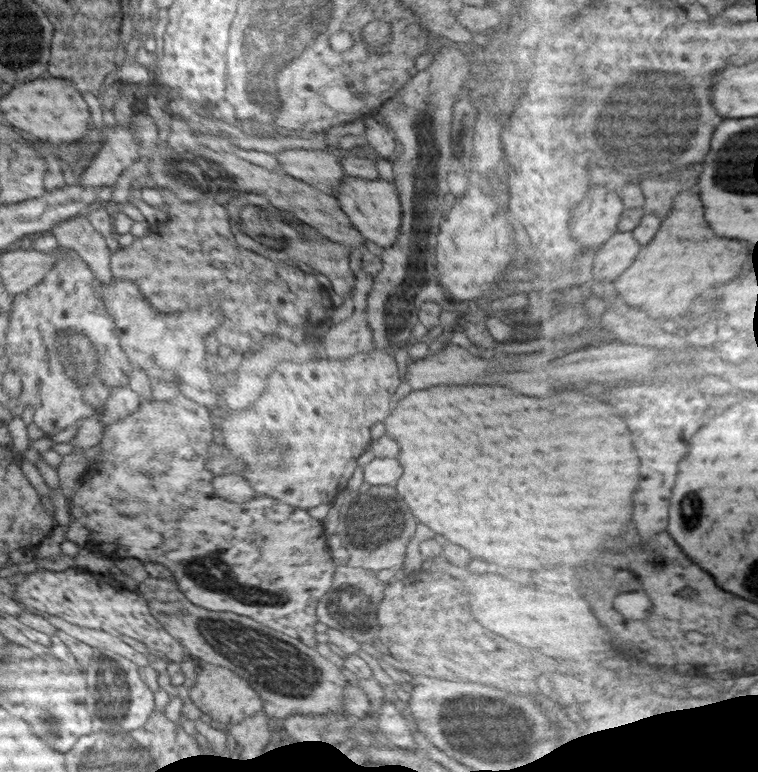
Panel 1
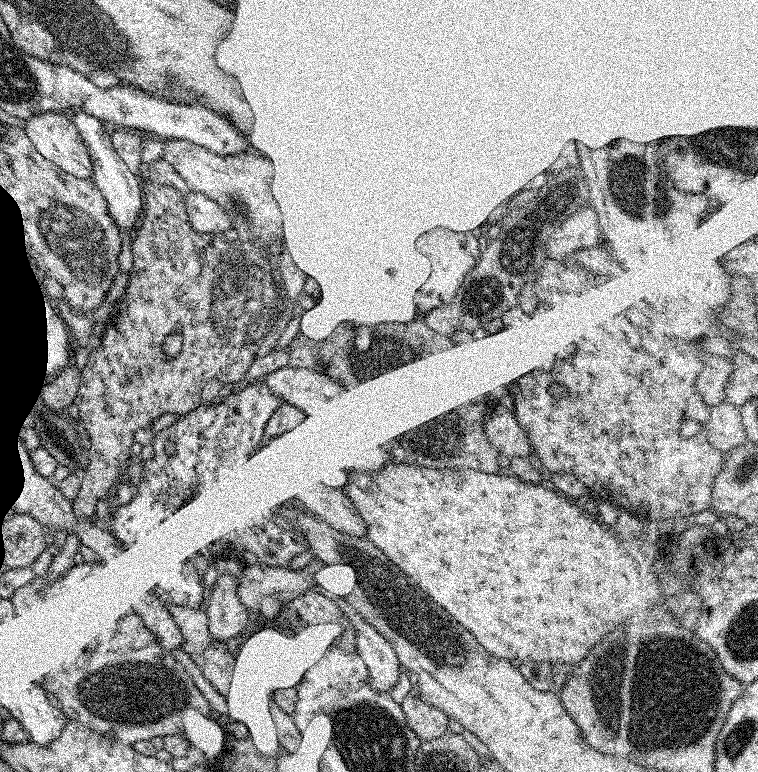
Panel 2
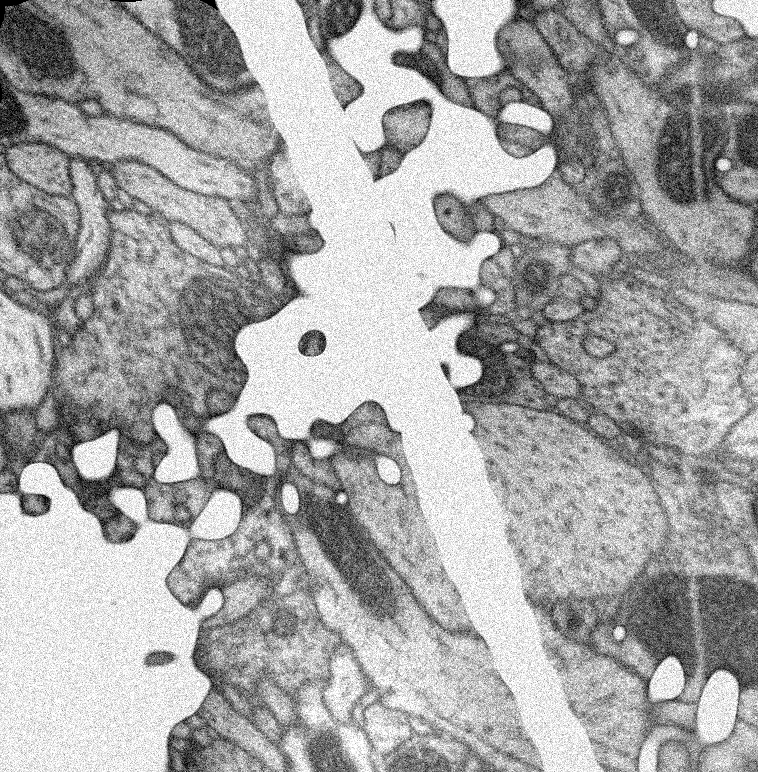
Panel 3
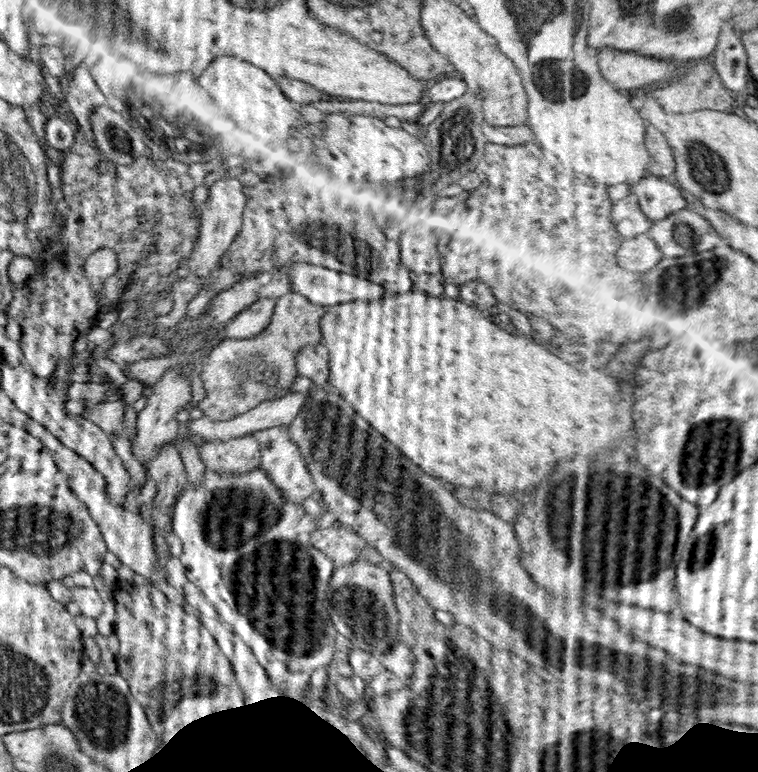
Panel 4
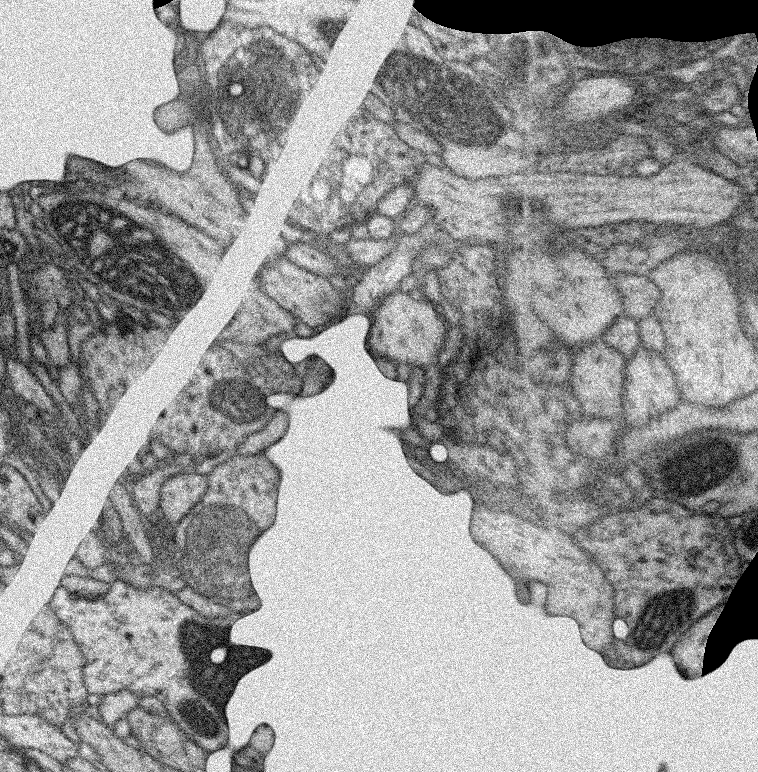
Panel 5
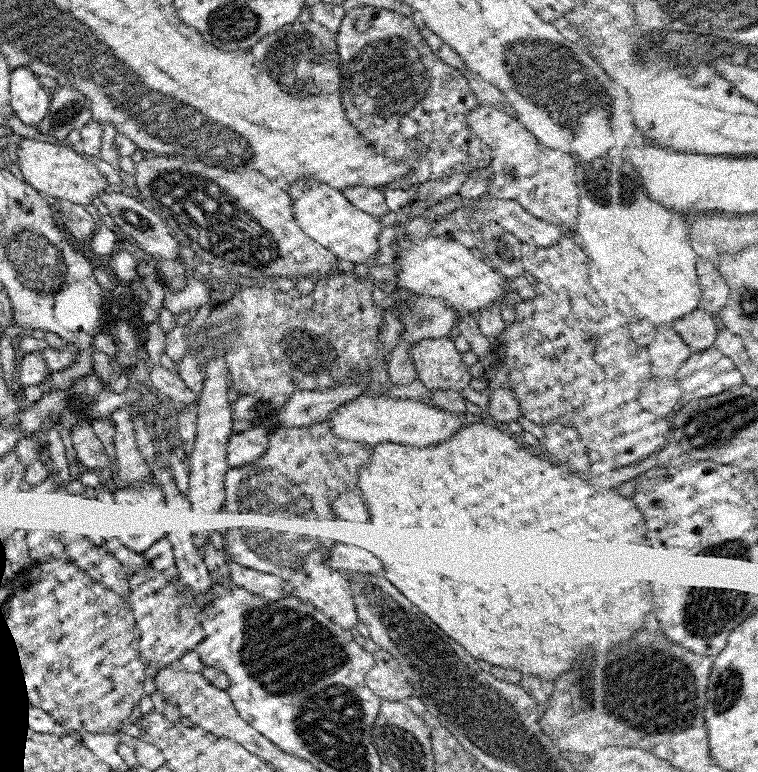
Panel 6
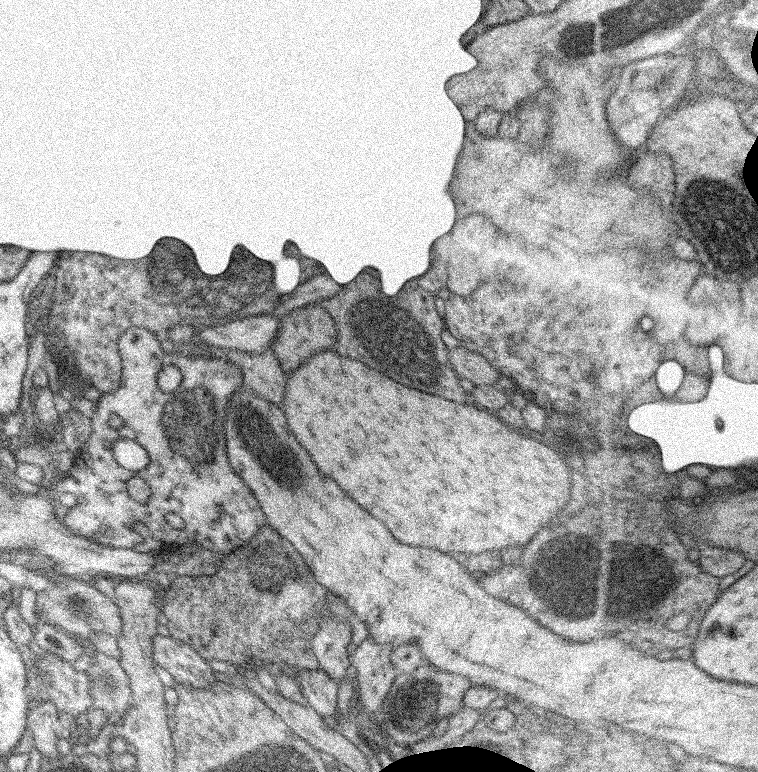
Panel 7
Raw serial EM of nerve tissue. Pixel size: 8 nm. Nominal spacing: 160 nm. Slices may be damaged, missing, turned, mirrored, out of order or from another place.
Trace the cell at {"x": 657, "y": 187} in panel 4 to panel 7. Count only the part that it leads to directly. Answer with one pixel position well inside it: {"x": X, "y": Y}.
{"x": 671, "y": 283}

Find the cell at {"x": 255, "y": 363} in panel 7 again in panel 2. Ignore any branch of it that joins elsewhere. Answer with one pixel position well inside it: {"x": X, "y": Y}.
{"x": 318, "y": 497}

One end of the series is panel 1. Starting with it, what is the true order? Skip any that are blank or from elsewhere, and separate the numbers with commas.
1, 5, 6, 4, 2, 3, 7

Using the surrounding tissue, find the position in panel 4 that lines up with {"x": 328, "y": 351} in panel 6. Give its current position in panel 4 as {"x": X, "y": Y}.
{"x": 316, "y": 230}

